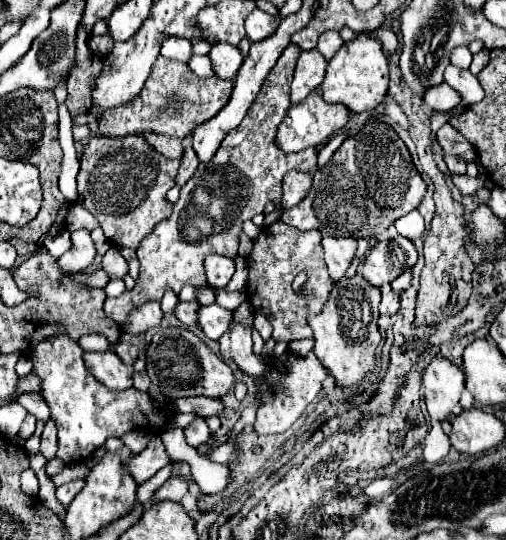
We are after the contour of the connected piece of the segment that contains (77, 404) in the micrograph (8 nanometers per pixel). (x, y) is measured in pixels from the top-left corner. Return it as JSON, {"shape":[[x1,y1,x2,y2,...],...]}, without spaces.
{"shape":[[57,334,41,340,31,350,33,374,41,378,41,398,51,410,51,418,57,424,59,450,57,458,65,464,83,462,91,452,101,448,107,438,121,438,135,428,151,428,151,420,167,420,175,414,171,400,155,402,149,392,127,388,125,392,109,392,101,382,89,376,83,364,83,348,67,334]]}

